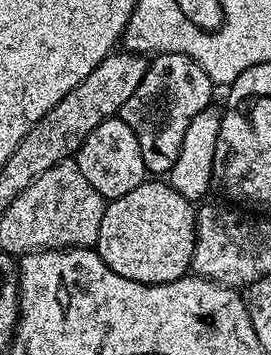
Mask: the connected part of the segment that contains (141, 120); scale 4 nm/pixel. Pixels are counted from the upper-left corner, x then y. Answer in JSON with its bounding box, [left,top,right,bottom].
[119,53,215,175]

